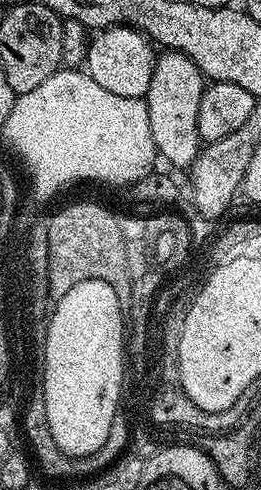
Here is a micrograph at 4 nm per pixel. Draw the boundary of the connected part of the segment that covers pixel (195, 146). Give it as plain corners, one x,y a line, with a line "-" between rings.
165,50
156,55
150,87
147,88
144,99
149,109
151,140
158,155
162,159
166,158
173,166
191,167
203,149
197,121
206,85
205,75
186,54
181,54
178,50

